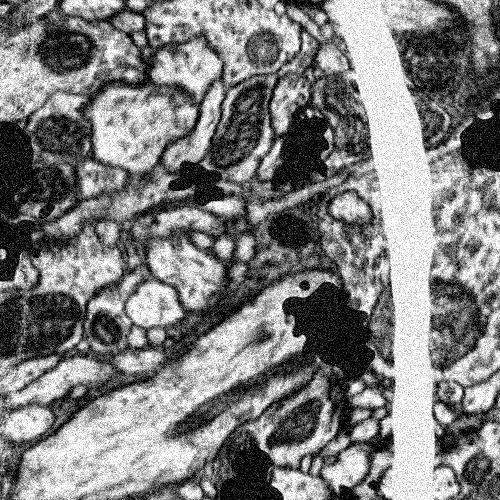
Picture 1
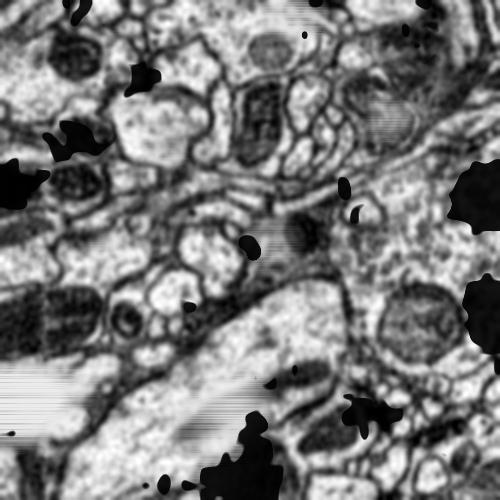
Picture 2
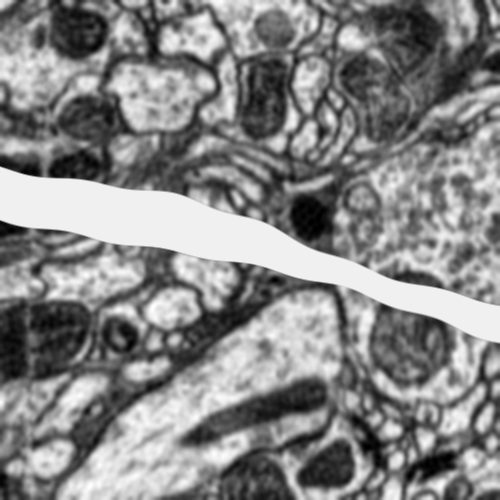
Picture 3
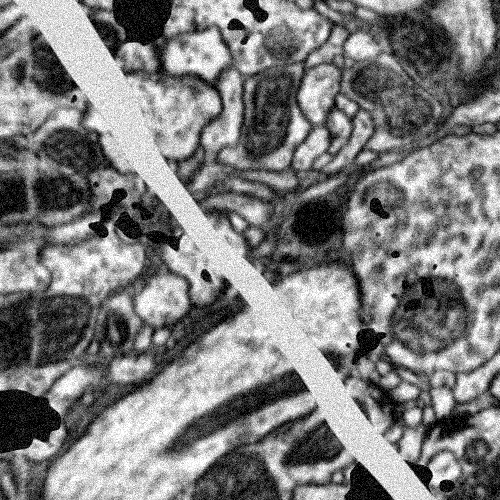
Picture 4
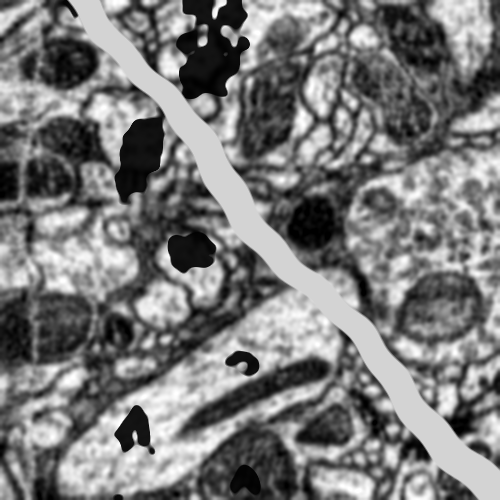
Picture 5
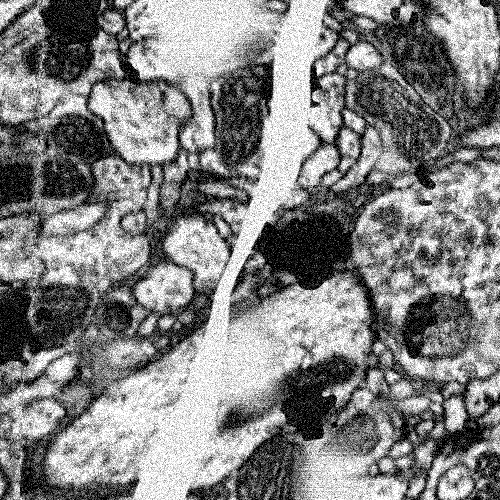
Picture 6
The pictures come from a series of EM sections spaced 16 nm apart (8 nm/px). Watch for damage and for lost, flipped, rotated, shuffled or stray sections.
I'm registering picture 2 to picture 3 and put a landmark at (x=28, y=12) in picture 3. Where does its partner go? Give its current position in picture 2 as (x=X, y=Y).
(x=26, y=34)

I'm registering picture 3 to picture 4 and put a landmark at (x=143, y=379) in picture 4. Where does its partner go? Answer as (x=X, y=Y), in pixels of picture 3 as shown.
(x=160, y=377)

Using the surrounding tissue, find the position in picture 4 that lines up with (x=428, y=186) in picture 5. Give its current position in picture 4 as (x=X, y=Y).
(x=432, y=173)

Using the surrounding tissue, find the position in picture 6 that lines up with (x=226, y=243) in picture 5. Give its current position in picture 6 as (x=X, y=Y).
(x=233, y=227)

